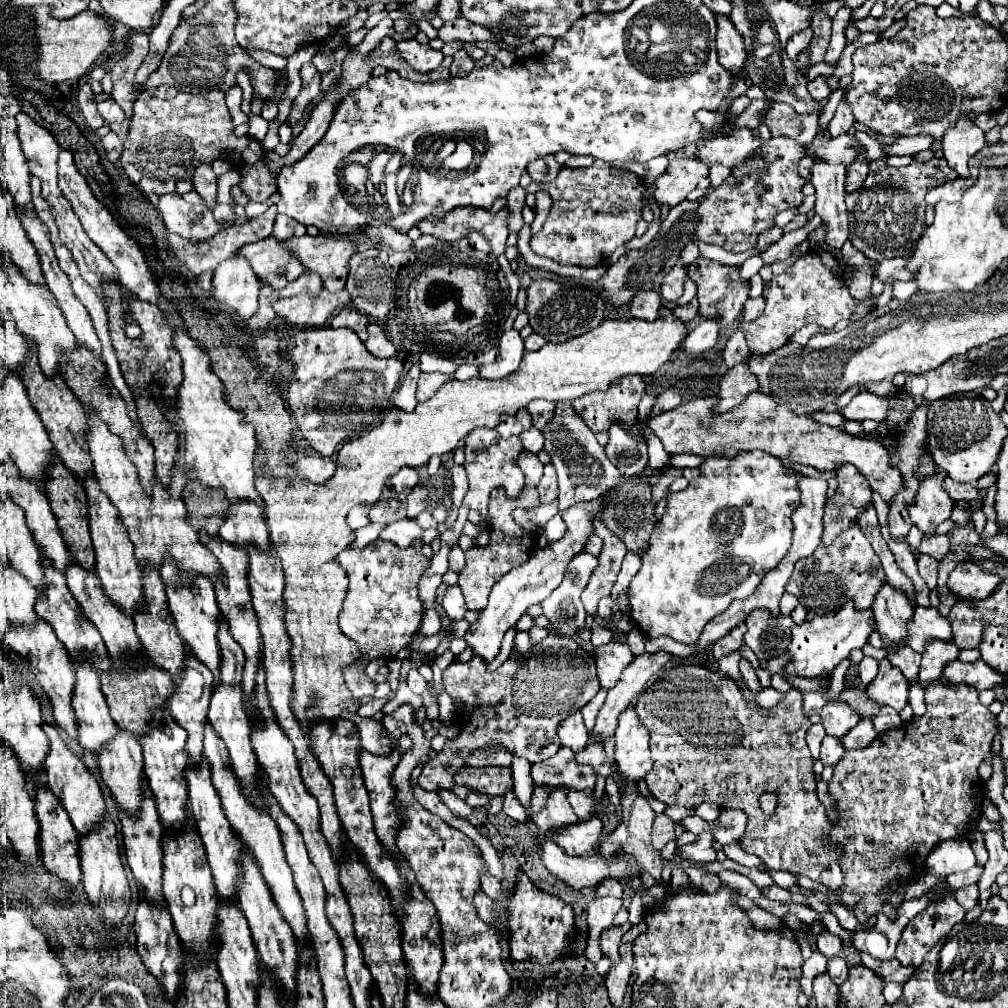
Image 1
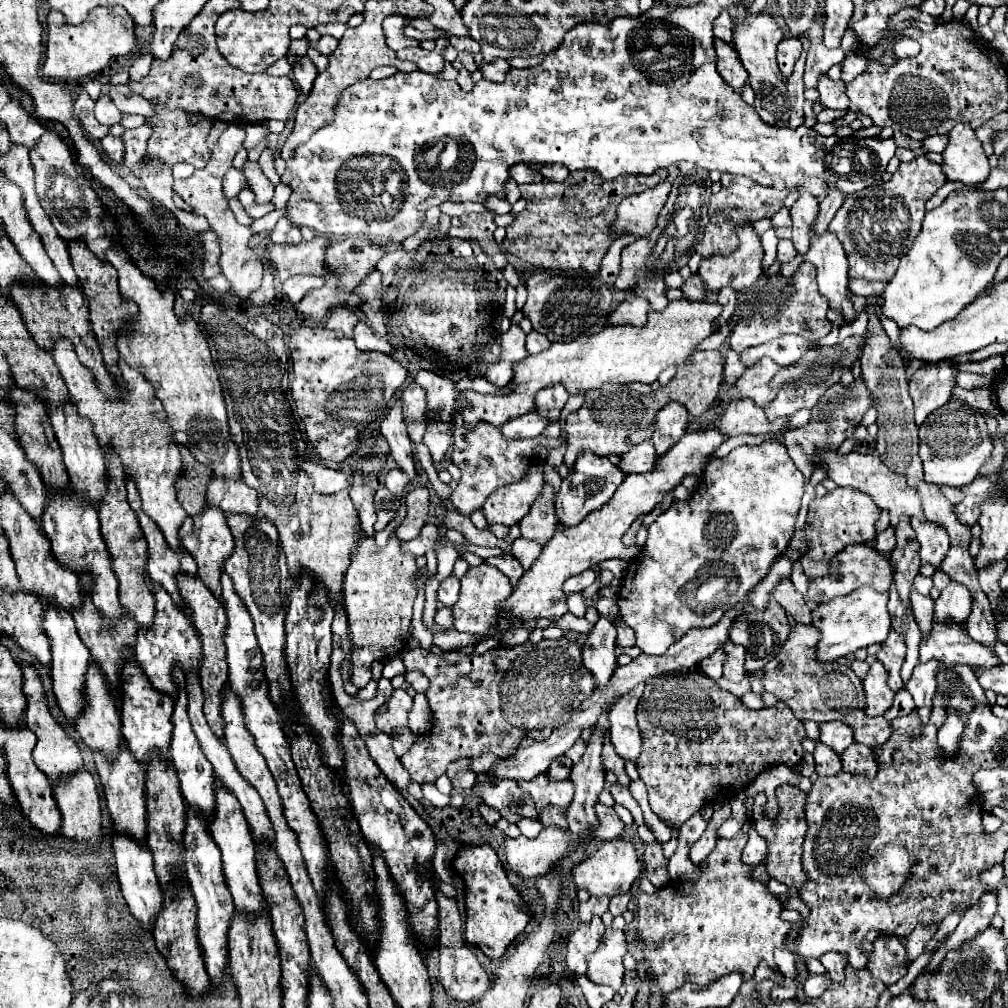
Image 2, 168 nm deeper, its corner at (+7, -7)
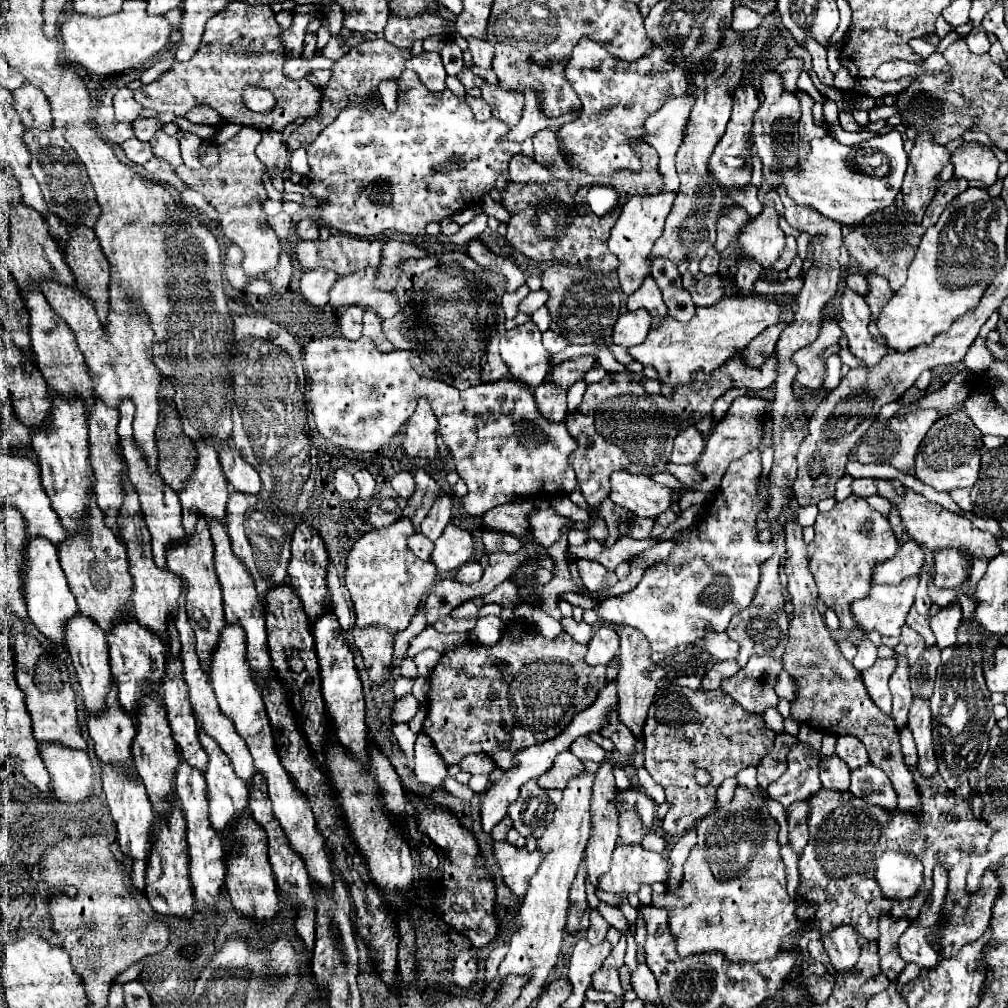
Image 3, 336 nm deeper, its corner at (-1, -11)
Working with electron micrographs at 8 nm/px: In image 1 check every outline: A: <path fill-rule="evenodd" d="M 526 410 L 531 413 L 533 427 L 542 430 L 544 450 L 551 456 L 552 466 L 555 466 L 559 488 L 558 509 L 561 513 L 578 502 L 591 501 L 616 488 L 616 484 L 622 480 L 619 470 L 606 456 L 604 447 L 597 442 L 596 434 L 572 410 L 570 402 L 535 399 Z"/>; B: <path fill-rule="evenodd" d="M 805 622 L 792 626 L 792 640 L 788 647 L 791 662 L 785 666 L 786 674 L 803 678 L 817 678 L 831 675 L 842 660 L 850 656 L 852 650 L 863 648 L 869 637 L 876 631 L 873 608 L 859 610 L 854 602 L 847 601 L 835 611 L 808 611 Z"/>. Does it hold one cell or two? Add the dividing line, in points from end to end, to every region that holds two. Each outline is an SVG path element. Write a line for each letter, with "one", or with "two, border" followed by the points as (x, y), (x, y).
A: two, border (556, 403), (552, 417), (542, 429)
B: one

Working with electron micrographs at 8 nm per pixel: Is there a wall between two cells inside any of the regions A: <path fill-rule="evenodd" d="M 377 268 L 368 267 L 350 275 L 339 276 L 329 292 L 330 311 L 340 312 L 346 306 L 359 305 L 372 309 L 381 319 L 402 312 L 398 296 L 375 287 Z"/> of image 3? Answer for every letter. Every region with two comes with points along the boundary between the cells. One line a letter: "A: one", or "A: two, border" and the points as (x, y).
A: one

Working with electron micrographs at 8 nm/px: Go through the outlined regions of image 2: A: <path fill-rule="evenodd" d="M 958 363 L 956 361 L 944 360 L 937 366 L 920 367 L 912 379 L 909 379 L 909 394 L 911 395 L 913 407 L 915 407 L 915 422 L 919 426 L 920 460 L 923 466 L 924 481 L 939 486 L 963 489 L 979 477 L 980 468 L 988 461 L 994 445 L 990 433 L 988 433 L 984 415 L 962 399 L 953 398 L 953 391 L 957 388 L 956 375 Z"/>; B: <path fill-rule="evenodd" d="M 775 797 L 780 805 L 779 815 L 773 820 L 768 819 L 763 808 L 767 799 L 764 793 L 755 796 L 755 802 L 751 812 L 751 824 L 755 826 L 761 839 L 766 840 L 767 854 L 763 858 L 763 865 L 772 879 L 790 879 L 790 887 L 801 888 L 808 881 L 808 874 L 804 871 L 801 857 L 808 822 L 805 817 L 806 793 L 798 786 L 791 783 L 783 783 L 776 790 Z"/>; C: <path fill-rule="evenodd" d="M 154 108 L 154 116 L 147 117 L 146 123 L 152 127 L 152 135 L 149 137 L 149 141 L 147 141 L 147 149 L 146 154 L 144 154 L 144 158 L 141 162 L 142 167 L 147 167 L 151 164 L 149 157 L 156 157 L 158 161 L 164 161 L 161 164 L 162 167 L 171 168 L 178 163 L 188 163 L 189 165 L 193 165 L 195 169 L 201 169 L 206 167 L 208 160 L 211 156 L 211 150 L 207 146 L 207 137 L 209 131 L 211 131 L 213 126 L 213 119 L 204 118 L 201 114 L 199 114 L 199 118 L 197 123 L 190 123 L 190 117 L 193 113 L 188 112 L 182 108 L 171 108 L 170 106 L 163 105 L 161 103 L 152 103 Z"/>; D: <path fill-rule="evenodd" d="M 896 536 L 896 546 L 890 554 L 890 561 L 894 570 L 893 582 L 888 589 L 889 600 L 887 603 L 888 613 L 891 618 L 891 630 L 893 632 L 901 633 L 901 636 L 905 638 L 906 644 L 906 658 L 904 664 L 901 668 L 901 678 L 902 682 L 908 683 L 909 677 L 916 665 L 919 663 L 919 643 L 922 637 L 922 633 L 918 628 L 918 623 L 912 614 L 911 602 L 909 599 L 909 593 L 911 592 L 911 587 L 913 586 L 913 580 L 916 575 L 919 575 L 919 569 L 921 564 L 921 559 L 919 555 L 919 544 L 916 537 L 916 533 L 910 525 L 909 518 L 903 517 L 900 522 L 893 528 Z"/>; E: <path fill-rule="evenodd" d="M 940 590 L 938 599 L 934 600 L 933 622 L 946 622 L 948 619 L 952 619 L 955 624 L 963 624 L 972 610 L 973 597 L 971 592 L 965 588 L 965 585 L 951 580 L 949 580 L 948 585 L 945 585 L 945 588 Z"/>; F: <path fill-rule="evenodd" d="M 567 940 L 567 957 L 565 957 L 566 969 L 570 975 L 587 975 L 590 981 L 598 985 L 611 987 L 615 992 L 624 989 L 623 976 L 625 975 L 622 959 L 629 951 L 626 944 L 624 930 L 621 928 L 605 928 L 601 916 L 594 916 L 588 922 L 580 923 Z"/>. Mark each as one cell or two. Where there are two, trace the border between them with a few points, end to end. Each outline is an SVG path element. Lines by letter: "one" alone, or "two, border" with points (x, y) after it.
A: two, border (953, 398), (938, 406), (918, 425)
B: one
C: one
D: two, border (893, 581), (901, 601), (905, 606), (909, 607)
E: one
F: two, border (605, 928), (598, 940), (598, 947), (586, 958), (586, 973)

